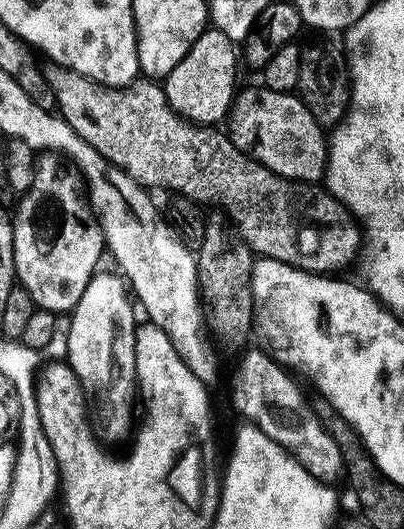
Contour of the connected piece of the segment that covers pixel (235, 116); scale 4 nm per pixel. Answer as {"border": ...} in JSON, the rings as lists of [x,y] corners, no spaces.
{"border":[[[262,86],[236,95],[229,113],[229,139],[236,148],[289,181],[319,182],[327,171],[328,137],[323,136],[320,117],[307,109],[298,95],[274,92]]]}

